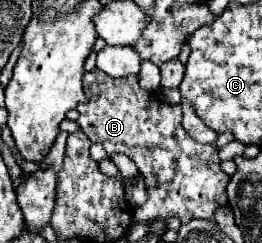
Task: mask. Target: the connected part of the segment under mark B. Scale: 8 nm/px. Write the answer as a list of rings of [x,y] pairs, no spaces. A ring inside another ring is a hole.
[[[94,69],[90,73],[84,73],[82,77],[84,93],[88,93],[88,101],[80,103],[76,109],[80,113],[78,125],[86,133],[86,137],[92,143],[100,143],[108,155],[112,153],[124,153],[128,155],[138,171],[144,177],[148,201],[146,205],[138,207],[134,211],[136,221],[152,221],[152,219],[168,219],[168,217],[180,217],[182,223],[188,223],[194,217],[210,219],[214,211],[220,205],[226,205],[226,185],[230,177],[220,169],[220,157],[218,149],[212,145],[204,145],[188,137],[188,133],[182,127],[182,107],[180,105],[166,105],[160,103],[154,93],[148,93],[140,89],[138,77],[124,77],[124,79],[112,79],[100,69]]]

